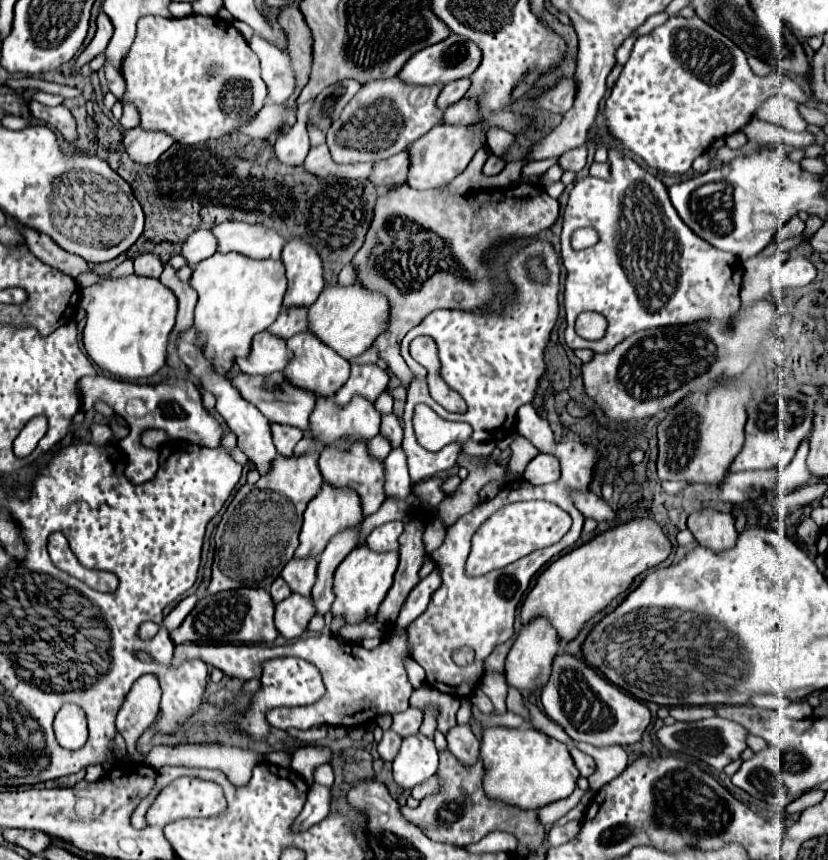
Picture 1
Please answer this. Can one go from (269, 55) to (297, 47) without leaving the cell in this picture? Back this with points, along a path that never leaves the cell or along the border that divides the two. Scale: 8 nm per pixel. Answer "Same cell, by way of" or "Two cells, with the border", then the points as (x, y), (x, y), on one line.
Two cells, with the border (284, 50), (290, 57), (291, 69), (294, 71), (295, 78), (294, 93), (291, 95), (291, 98), (287, 101), (286, 104)

